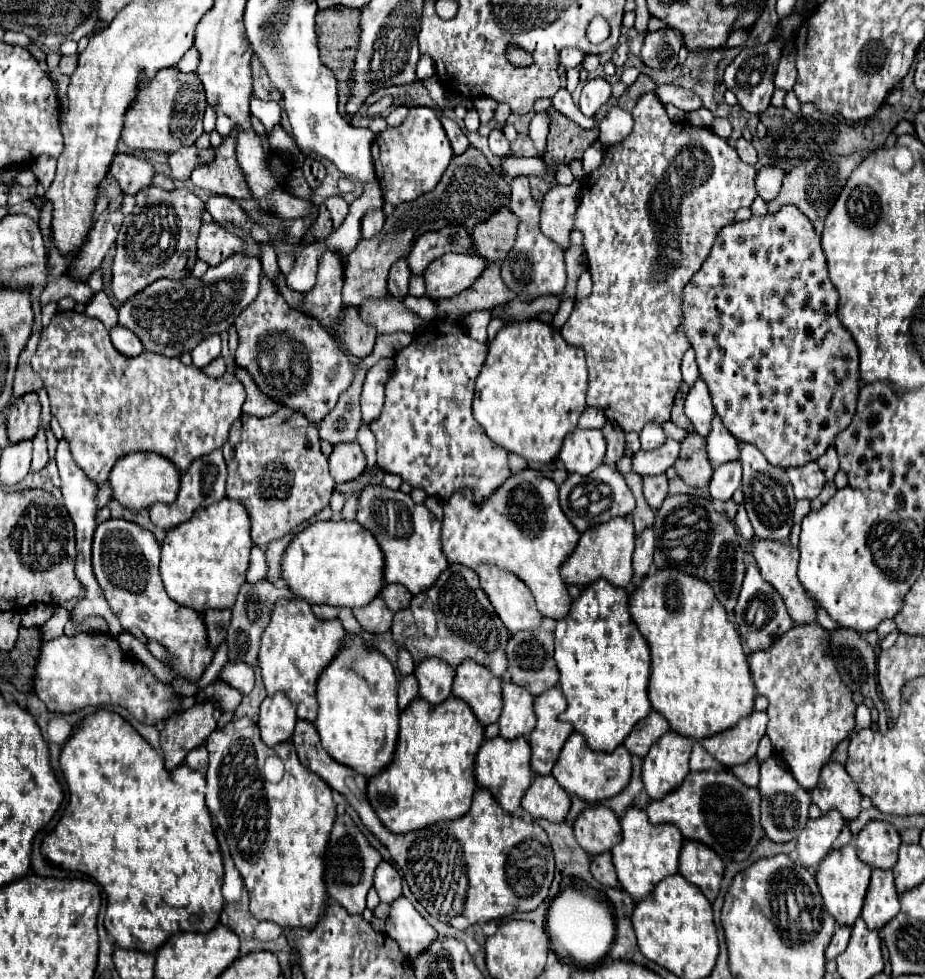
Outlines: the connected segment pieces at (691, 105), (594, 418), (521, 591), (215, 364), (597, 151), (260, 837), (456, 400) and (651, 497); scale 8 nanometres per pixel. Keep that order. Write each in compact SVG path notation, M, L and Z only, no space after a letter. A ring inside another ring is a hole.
M667 83L657 85L655 95L663 103L673 103L675 107L679 107L683 111L695 111L695 109L701 107L701 99L691 89L685 89L685 87L679 87L679 85L667 85Z
M587 407L579 419L579 429L601 429L607 423L605 413Z
M481 565L475 571L481 579L483 591L511 635L541 625L541 613L535 607L535 599L519 577L489 565Z
M223 357L213 359L207 367L203 367L203 371L205 371L205 375L209 375L209 377L221 377L221 375L225 373L225 361L223 361Z
M595 141L583 155L583 171L585 171L583 177L591 175L599 167L601 159L603 159L603 145L601 145L601 141Z
M243 717L231 719L225 729L213 731L207 737L209 749L209 771L207 771L207 807L211 811L213 823L219 825L225 833L231 857L237 871L249 891L251 913L263 921L273 921L283 929L289 927L313 927L323 915L327 901L323 885L323 855L325 845L335 821L335 801L331 787L319 777L313 775L305 765L301 765L295 747L291 741L267 747L259 739L257 725ZM269 755L277 755L285 763L285 775L279 783L269 783L263 777L263 763Z
M435 321L425 333L419 333L409 347L401 349L401 351L395 355L395 369L393 369L391 379L389 379L387 385L385 385L385 405L383 405L383 411L381 411L381 415L377 417L377 421L371 425L371 431L373 431L375 437L377 437L377 465L379 465L381 469L385 469L387 473L397 473L397 475L403 477L403 481L411 483L413 487L419 487L419 489L423 489L427 495L437 495L437 497L441 497L441 499L447 499L453 491L461 489L463 485L469 487L469 489L473 489L475 499L483 499L483 497L491 495L493 489L497 489L497 487L511 475L511 471L509 471L509 467L507 467L507 451L505 451L503 447L497 447L497 445L485 435L483 427L475 421L475 417L471 415L471 401L473 401L473 391L475 391L475 379L477 379L477 375L479 375L479 371L481 371L481 367L483 367L485 357L487 357L487 347L485 347L485 343L479 343L479 341L471 339L469 333L465 331L465 327L463 327L463 331L461 331L461 327L459 327L457 323L447 323L447 321Z
M661 473L657 477L643 477L643 495L645 495L645 501L653 509L659 509L663 499L667 497L667 477L665 477L665 473Z

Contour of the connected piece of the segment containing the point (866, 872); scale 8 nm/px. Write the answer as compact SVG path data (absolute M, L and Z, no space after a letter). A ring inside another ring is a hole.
M849 843L841 849L829 851L829 855L825 855L825 859L819 863L815 879L817 879L817 887L821 891L821 897L823 897L823 903L825 903L825 909L829 911L829 915L833 915L833 919L839 925L853 927L855 919L861 913L863 897L865 897L865 891L867 891L869 879L871 879L871 867L867 863L861 863L861 859L857 859L855 845Z

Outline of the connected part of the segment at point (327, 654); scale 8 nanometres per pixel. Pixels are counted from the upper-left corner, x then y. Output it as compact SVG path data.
M279 599L275 603L267 629L263 631L259 651L259 669L267 695L275 695L277 691L285 693L295 703L299 719L315 721L315 681L337 655L341 639L345 639L345 629L339 619L321 621L315 617L311 605L303 599Z

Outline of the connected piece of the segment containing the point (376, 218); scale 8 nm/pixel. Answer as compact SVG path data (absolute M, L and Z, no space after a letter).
M379 207L379 209L373 209L373 211L365 213L365 215L363 215L363 219L361 219L361 235L363 235L365 239L371 239L373 235L381 233L383 223L385 223L383 207Z

